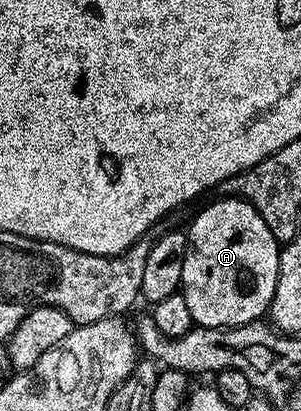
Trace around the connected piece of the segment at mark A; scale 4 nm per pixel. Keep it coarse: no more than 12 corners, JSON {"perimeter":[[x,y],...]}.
{"perimeter":[[220,196],[187,227],[180,290],[195,325],[259,322],[282,246]]}

